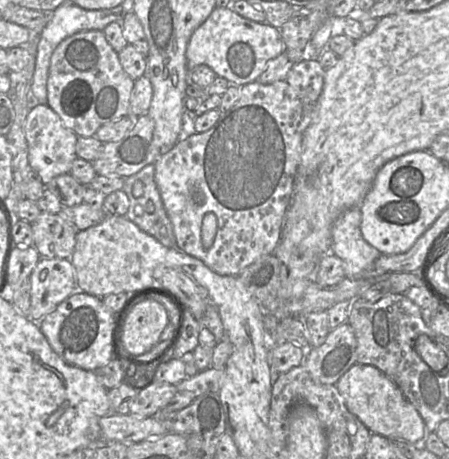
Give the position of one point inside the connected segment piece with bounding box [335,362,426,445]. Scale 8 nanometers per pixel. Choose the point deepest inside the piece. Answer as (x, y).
(369, 394)

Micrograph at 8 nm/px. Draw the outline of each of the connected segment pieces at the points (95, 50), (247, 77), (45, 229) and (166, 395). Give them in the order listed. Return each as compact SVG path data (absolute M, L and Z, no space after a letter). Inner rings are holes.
M100 30L80 31L54 50L47 80L47 104L78 136L92 137L104 124L129 115L134 80L123 70L118 53Z
M216 7L193 32L186 50L187 70L198 65L209 66L217 76L237 87L252 83L264 72L267 63L285 51L281 32L268 23L244 18L228 7Z
M42 212L31 227L33 245L41 258L71 258L78 231L62 215Z
M152 382L139 390L130 405L130 414L151 417L160 411L178 392L176 385L167 382Z

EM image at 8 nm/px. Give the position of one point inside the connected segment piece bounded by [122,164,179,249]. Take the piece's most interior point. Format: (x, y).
(147, 212)

